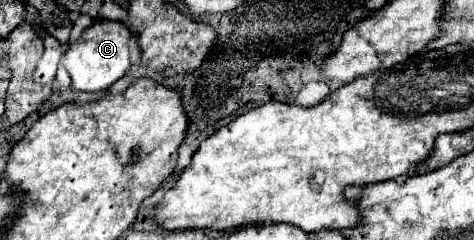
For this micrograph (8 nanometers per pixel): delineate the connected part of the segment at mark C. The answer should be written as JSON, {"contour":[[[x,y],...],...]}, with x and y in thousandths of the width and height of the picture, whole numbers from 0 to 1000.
{"contour":[[[198,88],[194,113],[177,121],[165,171],[156,171],[135,221],[135,271],[148,304],[152,363],[181,388],[219,388],[266,313],[274,279],[274,163],[278,138],[253,88]]]}

